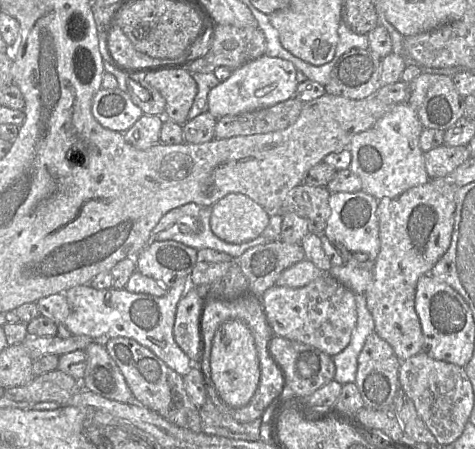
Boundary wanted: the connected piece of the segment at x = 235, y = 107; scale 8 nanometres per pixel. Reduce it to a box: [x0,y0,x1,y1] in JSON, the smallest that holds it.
[208,55,297,120]

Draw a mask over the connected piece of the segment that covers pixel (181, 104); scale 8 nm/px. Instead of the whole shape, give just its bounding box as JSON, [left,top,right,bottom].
[144,70,198,125]

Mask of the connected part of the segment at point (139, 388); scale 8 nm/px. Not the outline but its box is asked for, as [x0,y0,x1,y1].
[102,337,201,432]

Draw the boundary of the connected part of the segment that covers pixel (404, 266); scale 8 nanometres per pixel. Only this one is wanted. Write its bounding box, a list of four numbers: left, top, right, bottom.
[364,178,459,362]

